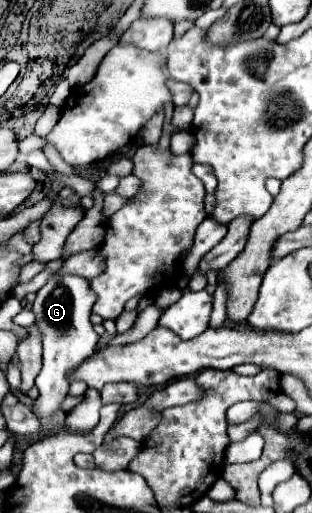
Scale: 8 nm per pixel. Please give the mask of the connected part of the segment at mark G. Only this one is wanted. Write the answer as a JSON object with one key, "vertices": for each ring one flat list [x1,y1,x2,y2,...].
{"vertices":[[54,272,48,282,36,292,36,300,32,304,32,310,36,314,36,324,42,332,42,346,44,346,44,362,42,370,36,376,36,388,40,390,40,396,36,398,32,410,38,418,50,418,56,410,60,410,62,400,68,394,68,370,72,366,78,366,88,354,96,350,98,334,92,328,90,314,92,306,96,302,96,294,86,278,76,274,60,274]]}

